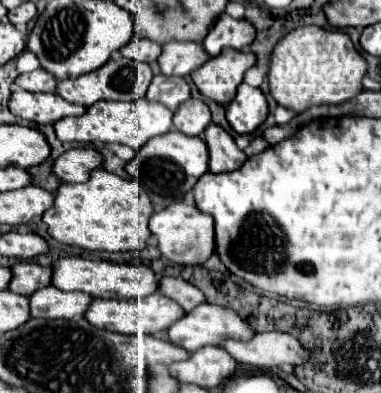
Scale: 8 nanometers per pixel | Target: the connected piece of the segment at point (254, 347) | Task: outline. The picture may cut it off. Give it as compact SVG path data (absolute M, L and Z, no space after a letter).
M257 333L249 341L227 339L221 345L237 363L253 367L277 367L281 363L301 365L307 361L307 351L289 333Z

